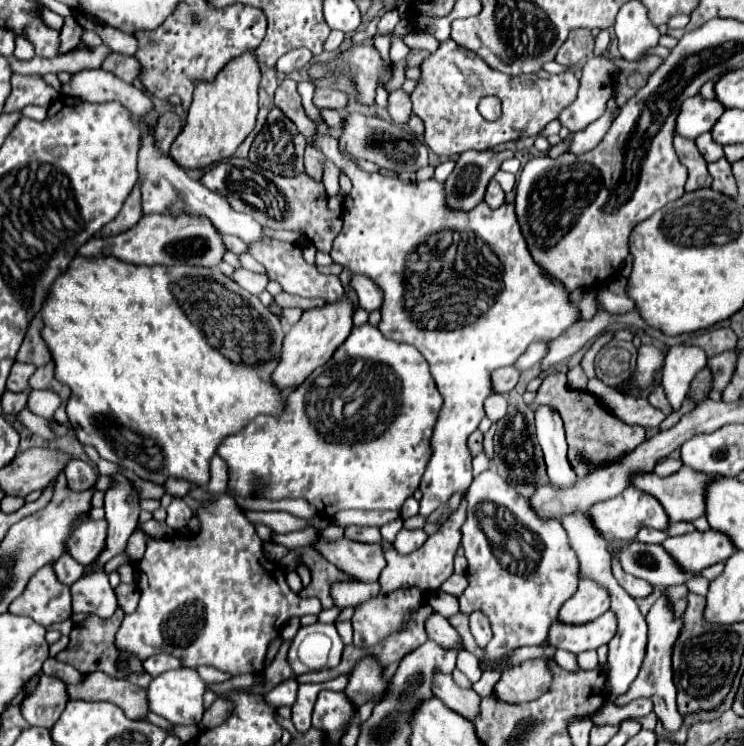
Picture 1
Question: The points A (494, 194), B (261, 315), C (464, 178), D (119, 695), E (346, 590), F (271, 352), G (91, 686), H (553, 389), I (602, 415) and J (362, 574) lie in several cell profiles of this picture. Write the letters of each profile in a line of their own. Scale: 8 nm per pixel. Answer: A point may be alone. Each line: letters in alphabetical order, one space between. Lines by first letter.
A
B F
C
D G
E
H I
J

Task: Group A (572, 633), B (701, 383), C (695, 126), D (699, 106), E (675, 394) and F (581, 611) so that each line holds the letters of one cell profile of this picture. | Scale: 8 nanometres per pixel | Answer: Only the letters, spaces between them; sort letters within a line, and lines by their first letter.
A
B
C D
E
F

